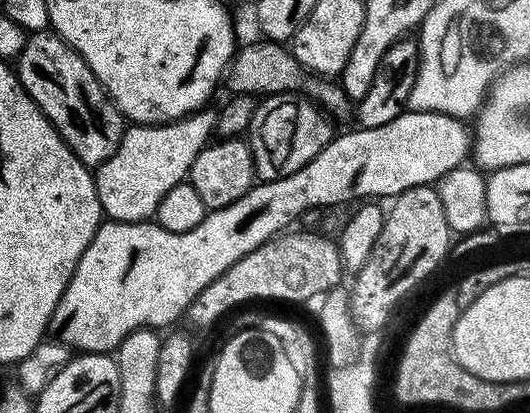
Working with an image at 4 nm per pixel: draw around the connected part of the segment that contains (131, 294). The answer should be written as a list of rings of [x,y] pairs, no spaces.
[[[410,110],[380,128],[353,129],[347,134],[339,133],[331,138],[311,162],[300,168],[300,172],[292,172],[292,176],[271,182],[259,181],[234,203],[211,209],[204,220],[192,228],[192,232],[173,234],[154,220],[103,221],[92,236],[84,256],[80,256],[76,272],[68,288],[64,288],[64,296],[60,296],[60,304],[56,304],[56,312],[52,312],[49,333],[74,352],[110,354],[117,351],[118,345],[132,332],[143,328],[163,328],[172,325],[177,318],[181,319],[192,300],[196,300],[196,296],[200,296],[200,292],[204,292],[212,280],[236,264],[236,260],[248,256],[248,252],[283,233],[289,227],[286,226],[289,222],[297,223],[306,208],[332,208],[342,206],[345,202],[382,200],[378,199],[382,197],[393,199],[408,188],[437,183],[452,168],[463,165],[472,150],[472,134],[467,123],[450,114]]]

